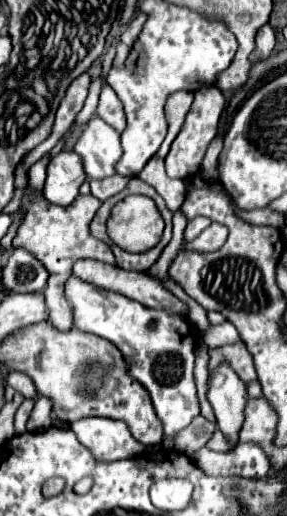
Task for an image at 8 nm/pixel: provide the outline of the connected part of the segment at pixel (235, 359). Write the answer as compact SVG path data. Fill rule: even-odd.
M221 346L221 348L211 350L209 356L211 356L209 370L213 370L221 360L229 360L231 368L237 372L237 376L243 382L251 382L257 378L255 368L253 368L253 358L245 346Z

